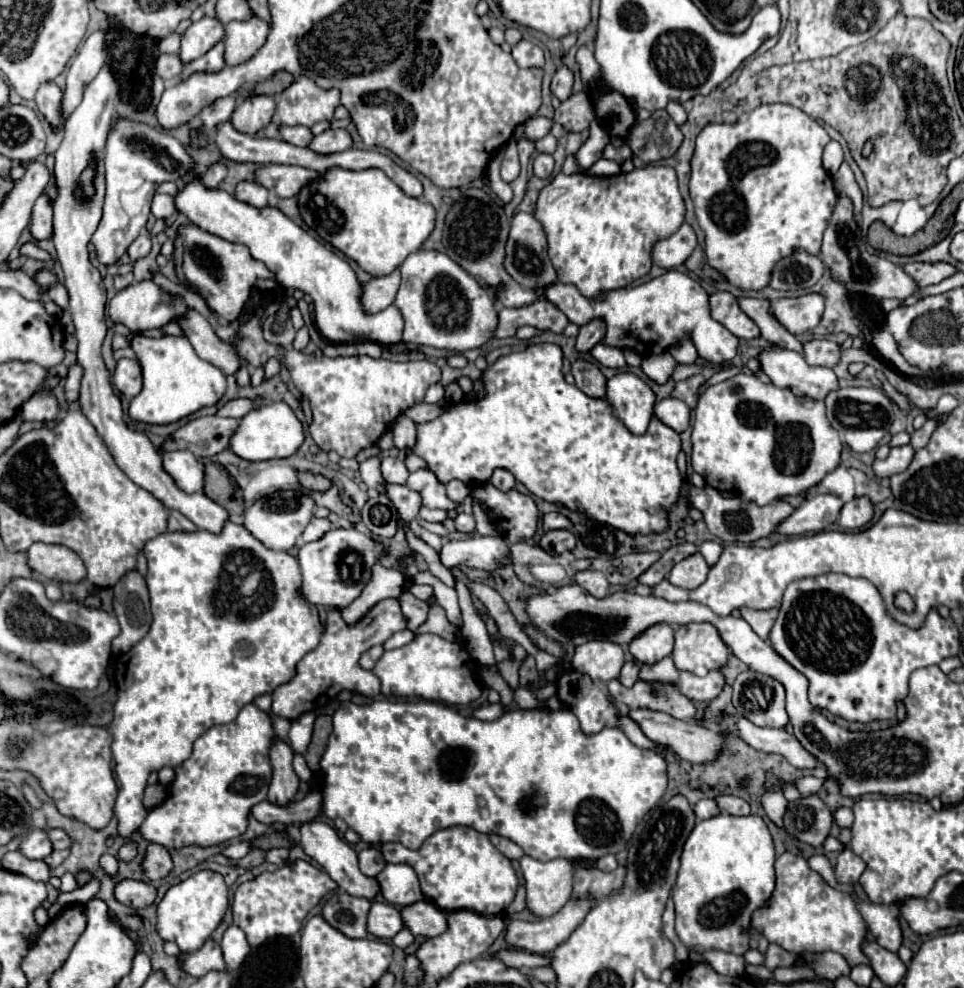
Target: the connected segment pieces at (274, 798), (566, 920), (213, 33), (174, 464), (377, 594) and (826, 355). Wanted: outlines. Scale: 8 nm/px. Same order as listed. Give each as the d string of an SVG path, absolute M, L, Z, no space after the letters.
M275 741L271 749L271 765L273 779L269 785L269 803L289 805L299 791L299 777L293 769L293 753L291 747L283 741Z
M571 897L559 913L539 921L515 921L509 919L507 943L529 953L551 953L575 931L583 917L597 905L591 897Z
M203 17L183 33L179 57L183 63L189 63L207 53L219 41L223 41L223 23L217 17Z
M171 451L163 453L163 469L171 473L175 485L185 493L195 493L203 489L203 469L191 451Z
M377 563L373 567L373 577L367 583L367 587L363 589L363 593L341 611L343 621L347 621L347 625L355 625L359 619L365 617L365 613L379 603L381 599L387 597L399 597L403 591L407 589L407 581L399 571L393 569L385 569L381 563Z
M811 339L803 343L803 357L809 365L833 367L837 365L839 355L841 355L839 345L829 339Z

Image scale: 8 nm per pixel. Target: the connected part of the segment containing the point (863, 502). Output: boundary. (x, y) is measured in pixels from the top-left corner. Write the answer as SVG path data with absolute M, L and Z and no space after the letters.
M855 497L843 505L839 525L843 529L859 529L873 519L873 503L869 497Z

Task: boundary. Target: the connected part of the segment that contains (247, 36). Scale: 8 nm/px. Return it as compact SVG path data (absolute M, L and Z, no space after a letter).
M259 17L249 21L227 23L225 33L225 65L235 67L243 61L249 61L267 41L269 25Z

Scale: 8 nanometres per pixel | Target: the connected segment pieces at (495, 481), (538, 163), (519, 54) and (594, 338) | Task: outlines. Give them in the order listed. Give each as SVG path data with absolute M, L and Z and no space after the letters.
M495 469L489 483L495 485L497 489L515 489L515 485L517 485L515 477L507 469Z
M537 155L533 165L535 165L535 175L539 179L547 179L553 171L553 157L551 155Z
M521 39L511 53L519 67L543 67L543 51L527 39Z
M595 319L595 321L587 323L587 325L583 325L583 327L579 329L579 333L577 333L575 351L577 351L577 353L589 351L591 347L595 347L595 345L603 339L603 335L605 335L605 325L603 325L603 321Z

